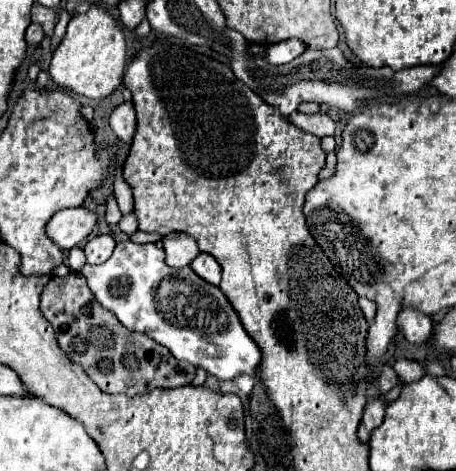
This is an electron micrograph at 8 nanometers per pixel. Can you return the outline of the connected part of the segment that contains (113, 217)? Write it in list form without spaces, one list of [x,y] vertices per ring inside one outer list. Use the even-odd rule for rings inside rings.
[[[109,196],[105,206],[107,206],[107,214],[105,214],[107,224],[117,224],[117,222],[119,222],[119,218],[121,218],[121,212],[119,212],[119,208],[117,208],[115,198],[113,198],[113,196]]]

